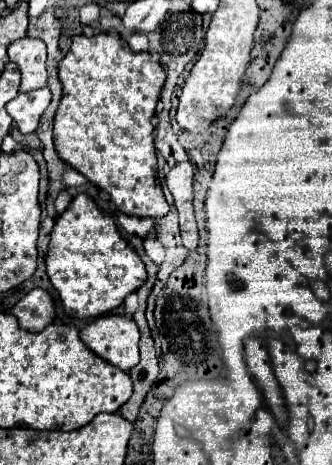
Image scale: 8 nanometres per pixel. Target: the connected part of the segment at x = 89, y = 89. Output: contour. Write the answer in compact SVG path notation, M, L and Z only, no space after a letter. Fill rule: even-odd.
M94 34L94 36L74 36L72 38L72 46L70 46L70 52L64 56L64 60L58 64L58 70L60 70L60 82L62 82L62 102L56 110L56 116L54 116L54 144L56 144L56 152L58 156L72 168L76 168L78 172L82 172L92 184L96 184L98 188L106 190L114 202L114 206L124 212L124 214L130 214L130 216L148 216L148 218L162 218L168 214L168 202L164 198L164 192L162 192L162 186L158 182L158 164L156 164L156 150L154 150L154 126L152 126L152 116L154 116L154 110L156 110L156 104L160 100L160 90L164 86L164 80L166 80L166 72L164 68L152 60L152 54L150 52L132 52L118 36L112 36L112 34Z

